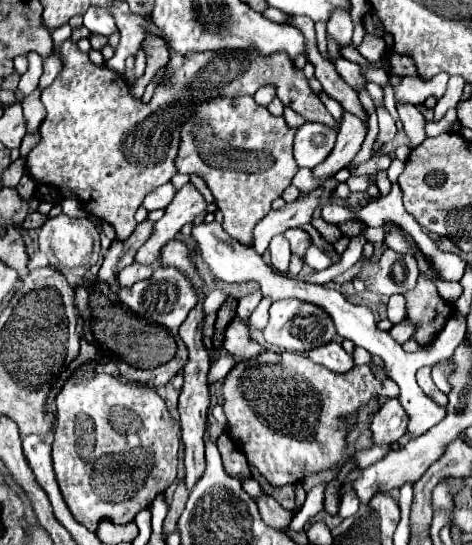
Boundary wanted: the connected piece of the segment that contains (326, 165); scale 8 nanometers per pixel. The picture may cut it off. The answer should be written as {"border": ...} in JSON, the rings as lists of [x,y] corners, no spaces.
{"border":[[[344,112],[342,120],[340,120],[338,140],[330,152],[330,158],[326,158],[322,164],[318,164],[318,168],[312,170],[312,178],[320,180],[324,184],[338,170],[346,168],[350,164],[350,160],[356,156],[356,152],[360,150],[364,136],[366,136],[366,126],[360,122],[360,118],[350,112]]]}

